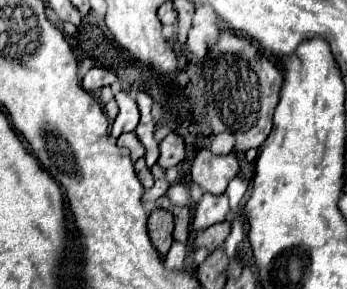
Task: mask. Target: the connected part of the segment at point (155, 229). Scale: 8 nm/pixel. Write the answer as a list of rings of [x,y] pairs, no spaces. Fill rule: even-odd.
[[[154,209],[148,217],[148,235],[152,245],[156,247],[160,257],[166,257],[170,245],[172,245],[172,229],[174,229],[174,217],[168,211]]]

